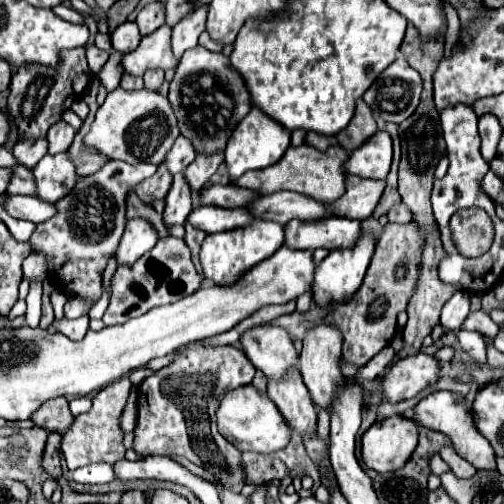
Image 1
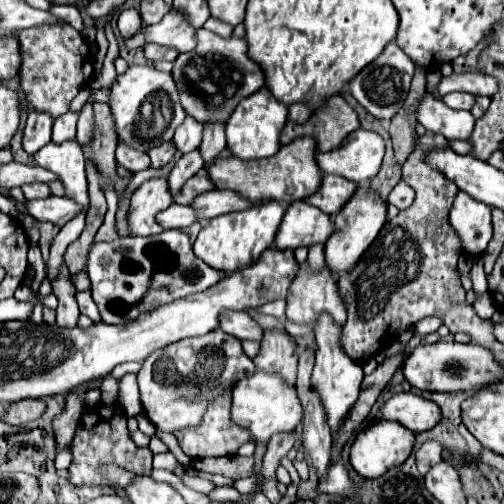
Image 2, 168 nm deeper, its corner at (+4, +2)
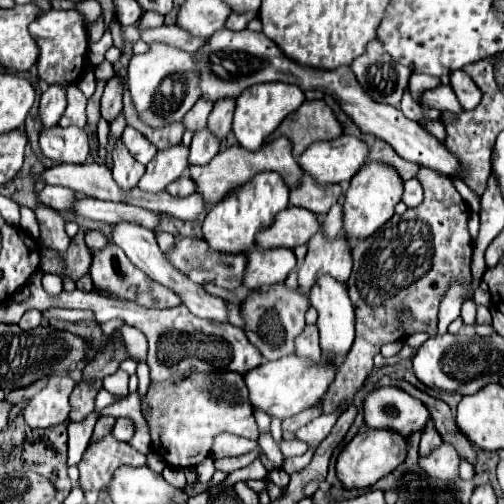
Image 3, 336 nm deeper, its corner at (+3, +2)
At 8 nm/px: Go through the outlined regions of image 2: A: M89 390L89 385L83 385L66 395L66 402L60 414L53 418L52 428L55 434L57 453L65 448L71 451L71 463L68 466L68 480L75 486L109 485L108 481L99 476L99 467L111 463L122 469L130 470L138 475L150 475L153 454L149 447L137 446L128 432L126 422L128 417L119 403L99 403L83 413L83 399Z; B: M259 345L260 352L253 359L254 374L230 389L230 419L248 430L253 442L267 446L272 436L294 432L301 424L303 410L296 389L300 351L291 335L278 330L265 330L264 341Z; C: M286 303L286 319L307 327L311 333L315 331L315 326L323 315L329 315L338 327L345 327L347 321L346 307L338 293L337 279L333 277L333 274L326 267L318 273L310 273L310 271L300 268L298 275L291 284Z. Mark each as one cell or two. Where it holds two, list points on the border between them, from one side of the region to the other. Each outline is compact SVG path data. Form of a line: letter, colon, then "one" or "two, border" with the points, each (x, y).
A: two, border (83, 413), (74, 430), (69, 447)
B: two, border (256, 370), (261, 369), (266, 372), (276, 373), (289, 385), (295, 385)
C: one

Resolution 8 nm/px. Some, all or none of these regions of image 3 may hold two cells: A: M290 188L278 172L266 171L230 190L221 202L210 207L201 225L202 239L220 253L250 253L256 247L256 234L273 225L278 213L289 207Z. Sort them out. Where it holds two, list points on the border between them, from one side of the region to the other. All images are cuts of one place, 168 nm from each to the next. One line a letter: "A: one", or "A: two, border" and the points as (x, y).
A: one

